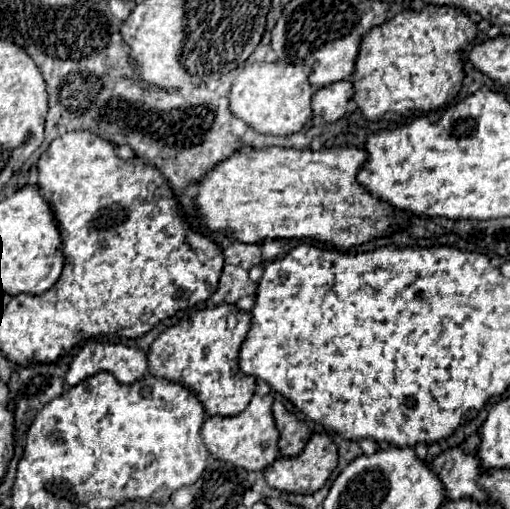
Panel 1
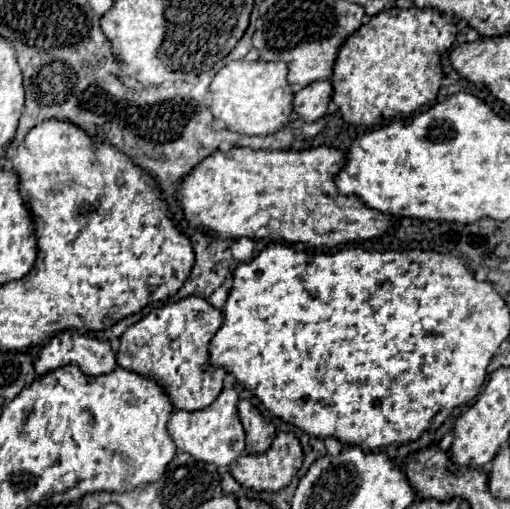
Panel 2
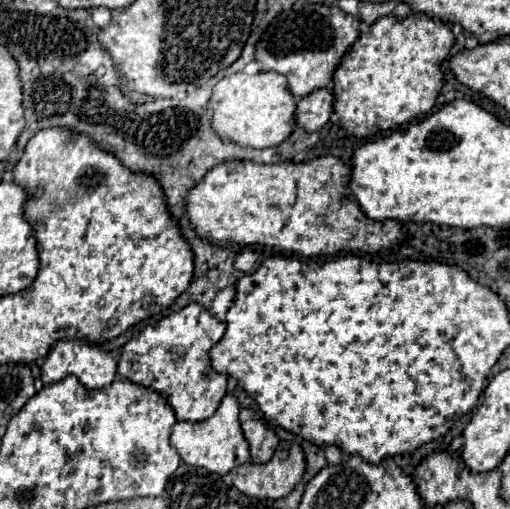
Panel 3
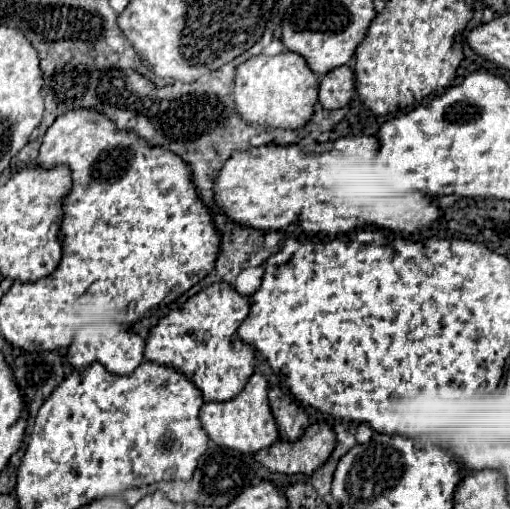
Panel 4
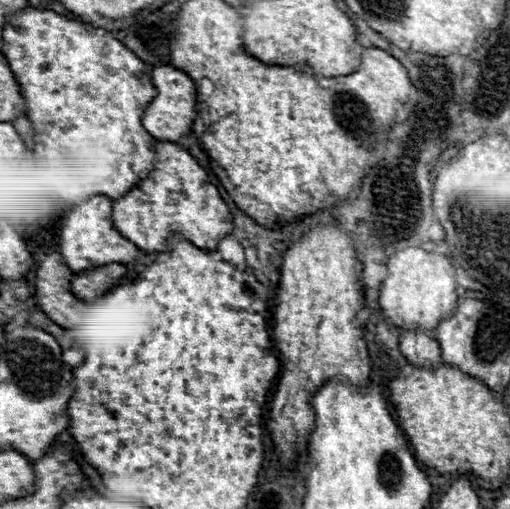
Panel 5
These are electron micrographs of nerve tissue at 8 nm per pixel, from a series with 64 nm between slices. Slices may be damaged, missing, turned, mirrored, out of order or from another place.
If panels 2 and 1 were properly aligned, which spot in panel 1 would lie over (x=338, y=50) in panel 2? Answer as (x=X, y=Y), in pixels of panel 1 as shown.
(x=365, y=49)

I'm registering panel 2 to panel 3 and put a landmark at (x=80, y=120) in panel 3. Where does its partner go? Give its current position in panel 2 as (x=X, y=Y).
(x=86, y=104)

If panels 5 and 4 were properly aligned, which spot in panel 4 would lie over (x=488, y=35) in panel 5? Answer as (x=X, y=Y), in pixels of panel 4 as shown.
(x=26, y=31)

